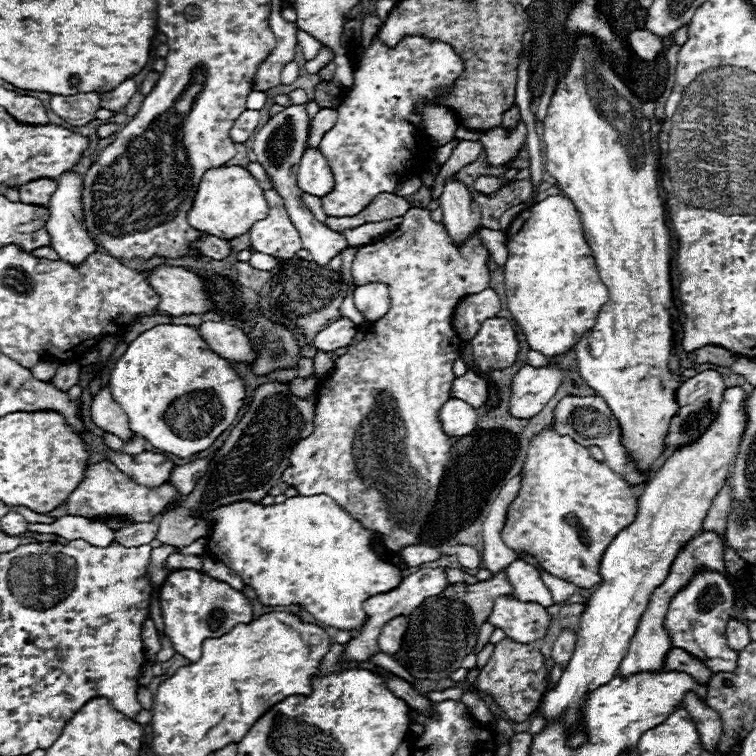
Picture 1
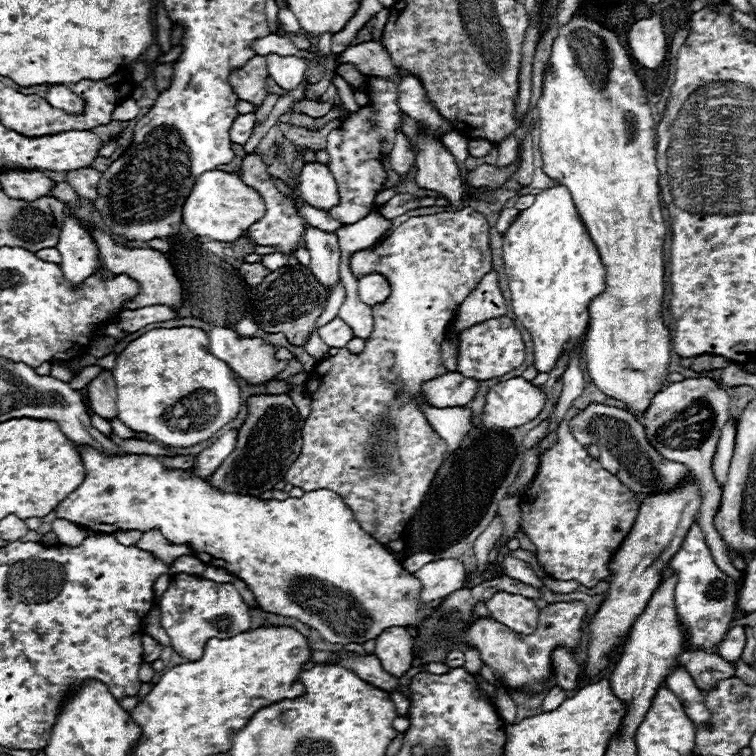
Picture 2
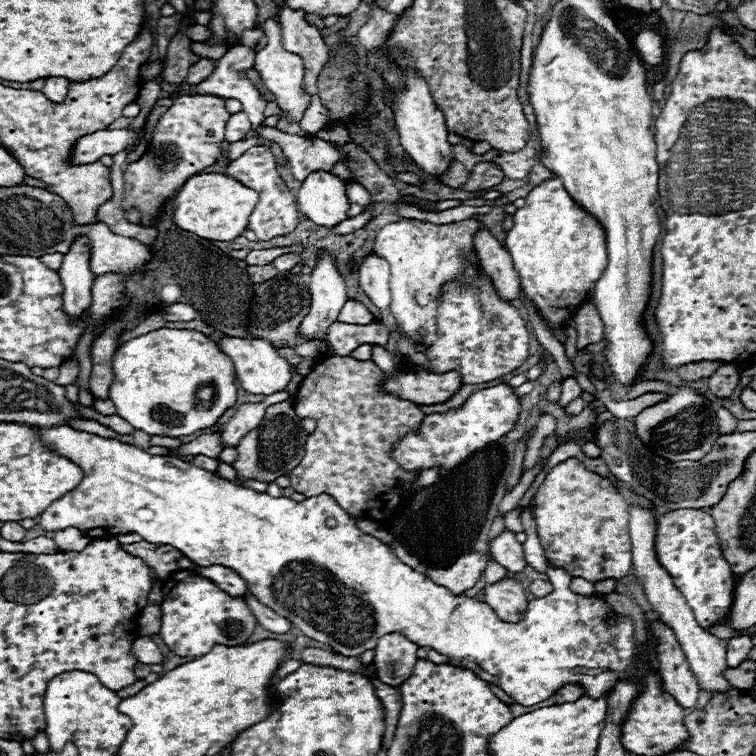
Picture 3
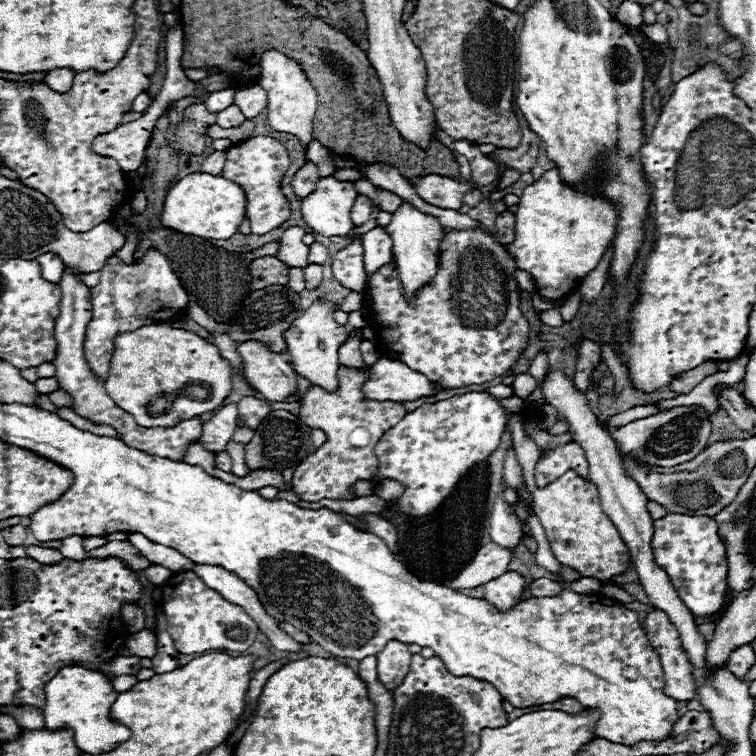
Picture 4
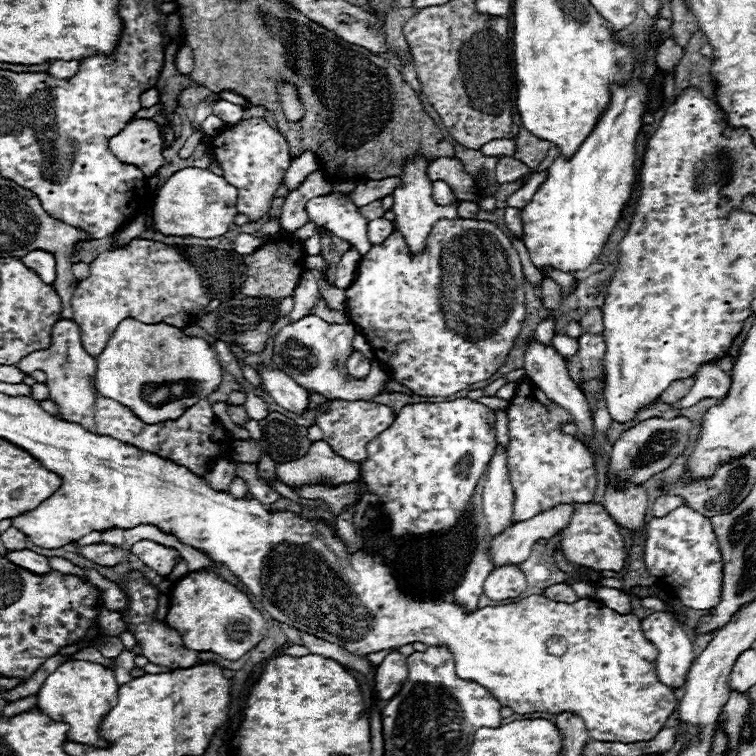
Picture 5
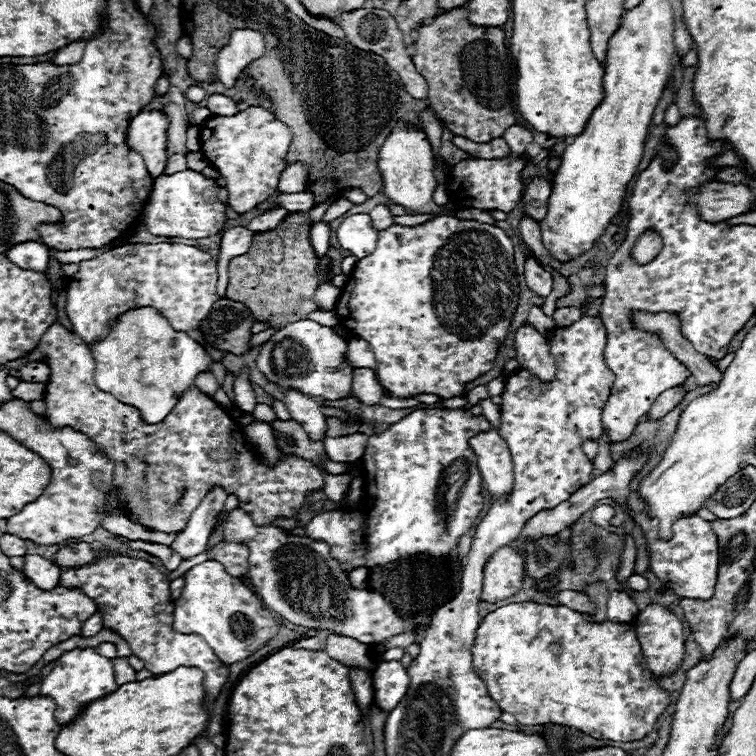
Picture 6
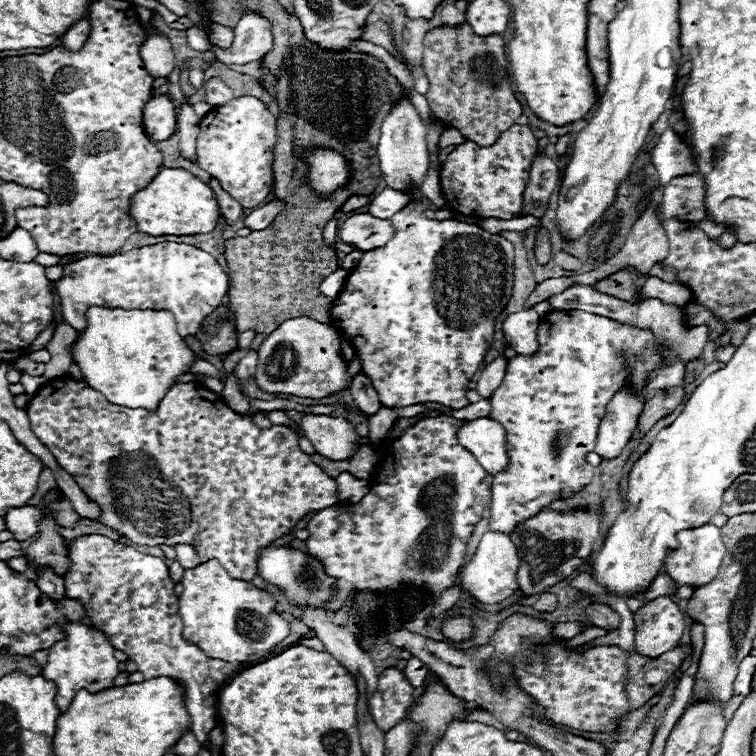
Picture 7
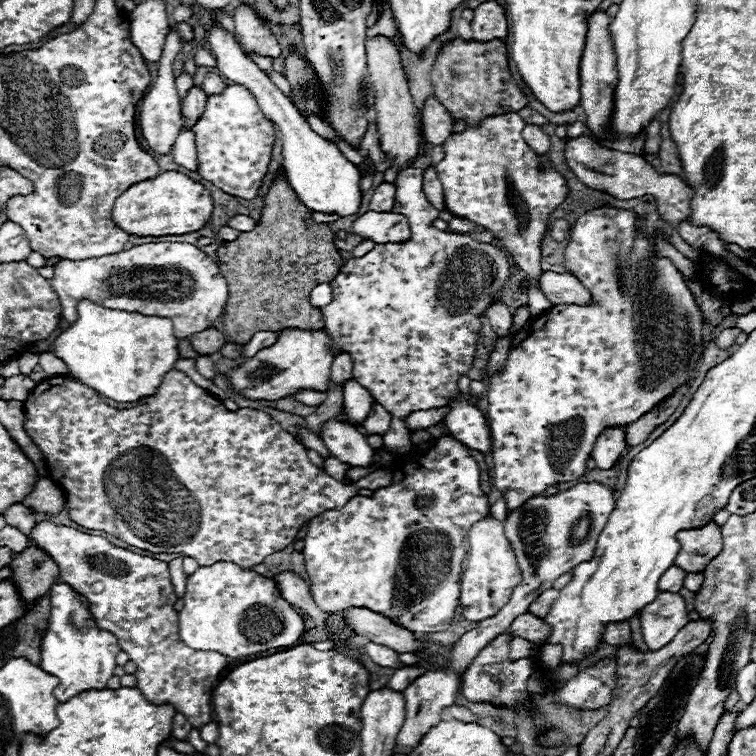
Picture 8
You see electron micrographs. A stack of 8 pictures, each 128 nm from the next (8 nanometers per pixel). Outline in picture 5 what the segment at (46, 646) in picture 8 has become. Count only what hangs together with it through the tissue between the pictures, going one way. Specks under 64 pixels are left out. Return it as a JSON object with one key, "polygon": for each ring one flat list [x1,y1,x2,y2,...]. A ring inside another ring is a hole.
{"polygon":[[32,550,8,552,6,558,8,558,12,564,22,566,22,568,26,568,26,570,32,572,32,574,48,574,48,572,52,572,52,566,50,566,48,558,46,558,46,556,40,556,40,554,36,554,36,552,32,552],[68,660,60,664,42,684,38,692,38,708,42,708,52,720,70,726,68,740,90,746,106,746,98,736,98,726,104,714,116,704,116,694,118,682,110,668,86,660]]}

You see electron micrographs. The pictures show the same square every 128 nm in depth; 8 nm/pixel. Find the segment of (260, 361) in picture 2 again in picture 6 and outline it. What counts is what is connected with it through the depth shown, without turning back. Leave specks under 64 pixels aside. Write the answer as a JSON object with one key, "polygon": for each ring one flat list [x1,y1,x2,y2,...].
{"polygon":[[288,390,284,404,292,414,292,418,306,430,310,440,322,442,326,438,326,430,328,430,326,416,310,396,304,396,296,390]]}

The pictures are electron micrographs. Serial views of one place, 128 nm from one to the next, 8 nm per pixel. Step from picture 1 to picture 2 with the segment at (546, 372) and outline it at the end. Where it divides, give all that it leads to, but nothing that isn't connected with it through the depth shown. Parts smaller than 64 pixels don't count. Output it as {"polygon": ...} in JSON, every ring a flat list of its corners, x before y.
{"polygon":[[510,378,490,388,486,394,484,412,480,414,482,430,510,430,538,416,544,408,546,394,524,378]]}

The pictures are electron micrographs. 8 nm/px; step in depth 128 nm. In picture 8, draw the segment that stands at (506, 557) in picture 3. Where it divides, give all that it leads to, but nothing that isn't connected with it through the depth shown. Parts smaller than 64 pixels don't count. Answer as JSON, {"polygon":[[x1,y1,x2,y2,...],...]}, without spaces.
{"polygon":[[458,396,448,402,448,412,444,418,444,426,450,430,450,434,466,444,472,450,488,452,490,450,490,426,486,426,486,418,482,412,468,404,464,396]]}

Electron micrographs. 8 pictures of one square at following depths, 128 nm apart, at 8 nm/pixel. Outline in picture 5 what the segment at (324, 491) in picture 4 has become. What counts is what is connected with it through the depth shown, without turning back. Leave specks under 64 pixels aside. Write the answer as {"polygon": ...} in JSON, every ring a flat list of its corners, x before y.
{"polygon":[[332,400,320,406,320,410,324,410,324,414,318,414,316,424,318,428,324,432,324,440,332,446,332,450,350,460,350,462,364,462,366,458,366,442,372,440,376,434,380,434,382,430,386,430,396,414,392,412,392,408,382,406,382,404,372,404,372,402,346,402,346,400]]}

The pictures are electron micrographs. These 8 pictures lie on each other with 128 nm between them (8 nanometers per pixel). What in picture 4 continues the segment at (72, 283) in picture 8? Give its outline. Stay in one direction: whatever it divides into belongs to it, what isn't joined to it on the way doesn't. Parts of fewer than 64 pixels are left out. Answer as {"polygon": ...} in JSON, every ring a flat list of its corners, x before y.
{"polygon":[[150,248,140,260,134,260,132,264,122,264,118,254,110,256,100,268,100,282,90,288,92,320,88,322,84,338,84,356,90,368,100,380,104,380,108,376,108,362,114,350,114,336,120,330,136,330,160,320,168,322,180,316,188,302,190,296,172,270,172,264,156,248]]}

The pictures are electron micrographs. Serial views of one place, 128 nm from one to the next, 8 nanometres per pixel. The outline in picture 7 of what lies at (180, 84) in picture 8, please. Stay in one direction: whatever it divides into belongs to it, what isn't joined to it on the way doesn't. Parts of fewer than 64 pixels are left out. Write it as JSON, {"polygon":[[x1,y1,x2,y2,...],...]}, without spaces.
{"polygon":[[184,98,178,110,178,136,180,136,178,144,180,144,182,158,190,162,196,158,196,136,200,132,198,124,200,124,200,118,194,114,188,98]]}

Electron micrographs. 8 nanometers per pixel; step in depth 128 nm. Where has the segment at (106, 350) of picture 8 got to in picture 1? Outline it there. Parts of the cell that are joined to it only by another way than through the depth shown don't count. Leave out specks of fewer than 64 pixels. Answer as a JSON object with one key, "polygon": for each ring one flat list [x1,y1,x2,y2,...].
{"polygon":[[158,324,142,332,116,360,110,372,112,398,122,406,132,432,144,436,154,448,176,456,192,456,214,444,244,406,246,388,232,364,214,354,194,326]]}

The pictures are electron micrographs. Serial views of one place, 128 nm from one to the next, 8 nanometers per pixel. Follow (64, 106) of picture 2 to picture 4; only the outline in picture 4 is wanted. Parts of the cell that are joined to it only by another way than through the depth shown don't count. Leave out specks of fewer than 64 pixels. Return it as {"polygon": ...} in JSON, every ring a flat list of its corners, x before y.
{"polygon":[[56,68,56,70,46,72,44,82,48,82,48,86,52,86,52,90,56,90,56,92,68,92,72,86,74,74,76,72,70,68]]}

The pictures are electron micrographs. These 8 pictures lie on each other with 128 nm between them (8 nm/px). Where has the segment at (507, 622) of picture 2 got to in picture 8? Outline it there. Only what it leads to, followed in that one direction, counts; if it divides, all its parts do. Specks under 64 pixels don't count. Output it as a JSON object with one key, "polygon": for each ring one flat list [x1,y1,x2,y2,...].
{"polygon":[[490,514,470,526,468,542,470,542,470,552,468,552,466,570,462,576,460,608,462,608,462,616,466,620,480,622,480,620,492,618,500,612,500,608,510,600,514,588,522,580,522,572,518,568,512,544,504,536,502,522,492,518]]}

